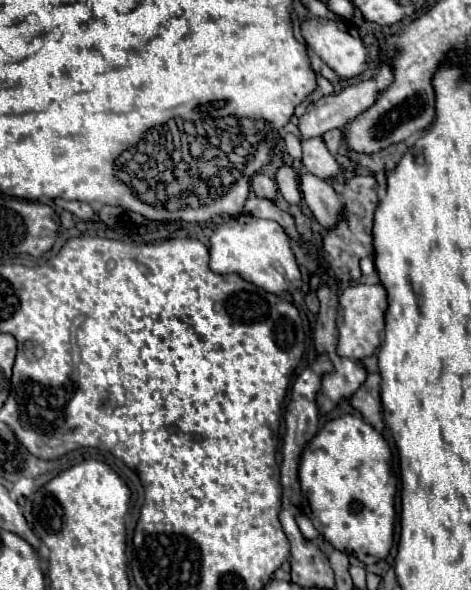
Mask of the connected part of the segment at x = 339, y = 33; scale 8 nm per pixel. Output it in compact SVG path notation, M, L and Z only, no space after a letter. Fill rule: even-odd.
M305 19L301 23L303 37L311 51L315 51L339 77L351 79L367 69L367 49L357 35L357 31L347 21L325 21L325 19Z

